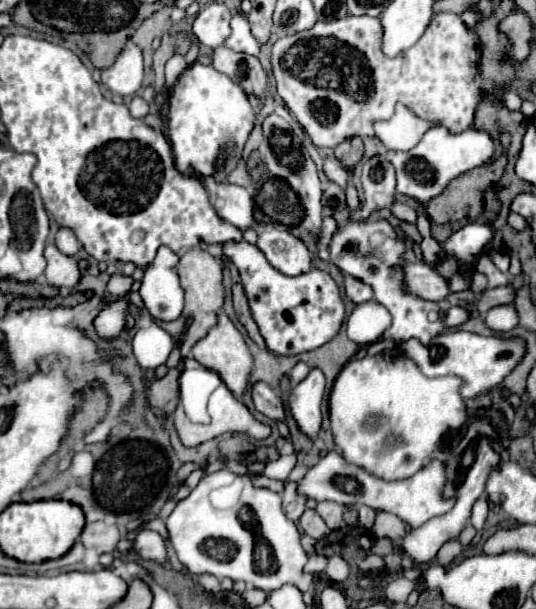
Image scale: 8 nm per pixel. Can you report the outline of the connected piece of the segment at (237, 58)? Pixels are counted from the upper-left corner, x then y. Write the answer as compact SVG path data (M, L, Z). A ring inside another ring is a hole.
M221 45L213 51L211 55L213 59L213 67L221 73L225 73L227 77L231 77L233 81L241 81L249 75L249 67L247 67L247 59L257 59L253 55L247 55L247 53L235 53L233 49ZM235 67L237 67L237 73L235 73Z

